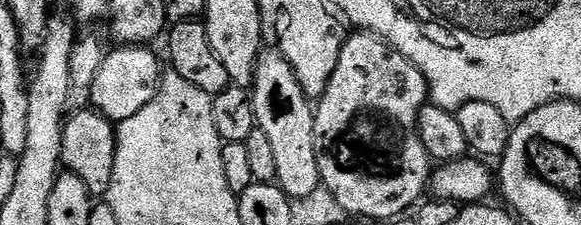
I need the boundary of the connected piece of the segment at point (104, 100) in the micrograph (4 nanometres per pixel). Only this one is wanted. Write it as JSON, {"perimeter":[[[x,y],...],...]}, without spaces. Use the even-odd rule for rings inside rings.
{"perimeter":[[[119,45],[116,51],[108,50],[101,61],[101,69],[97,69],[97,77],[93,77],[93,93],[90,106],[104,115],[110,123],[116,125],[129,121],[153,101],[159,92],[161,70],[159,59],[147,45]]]}

